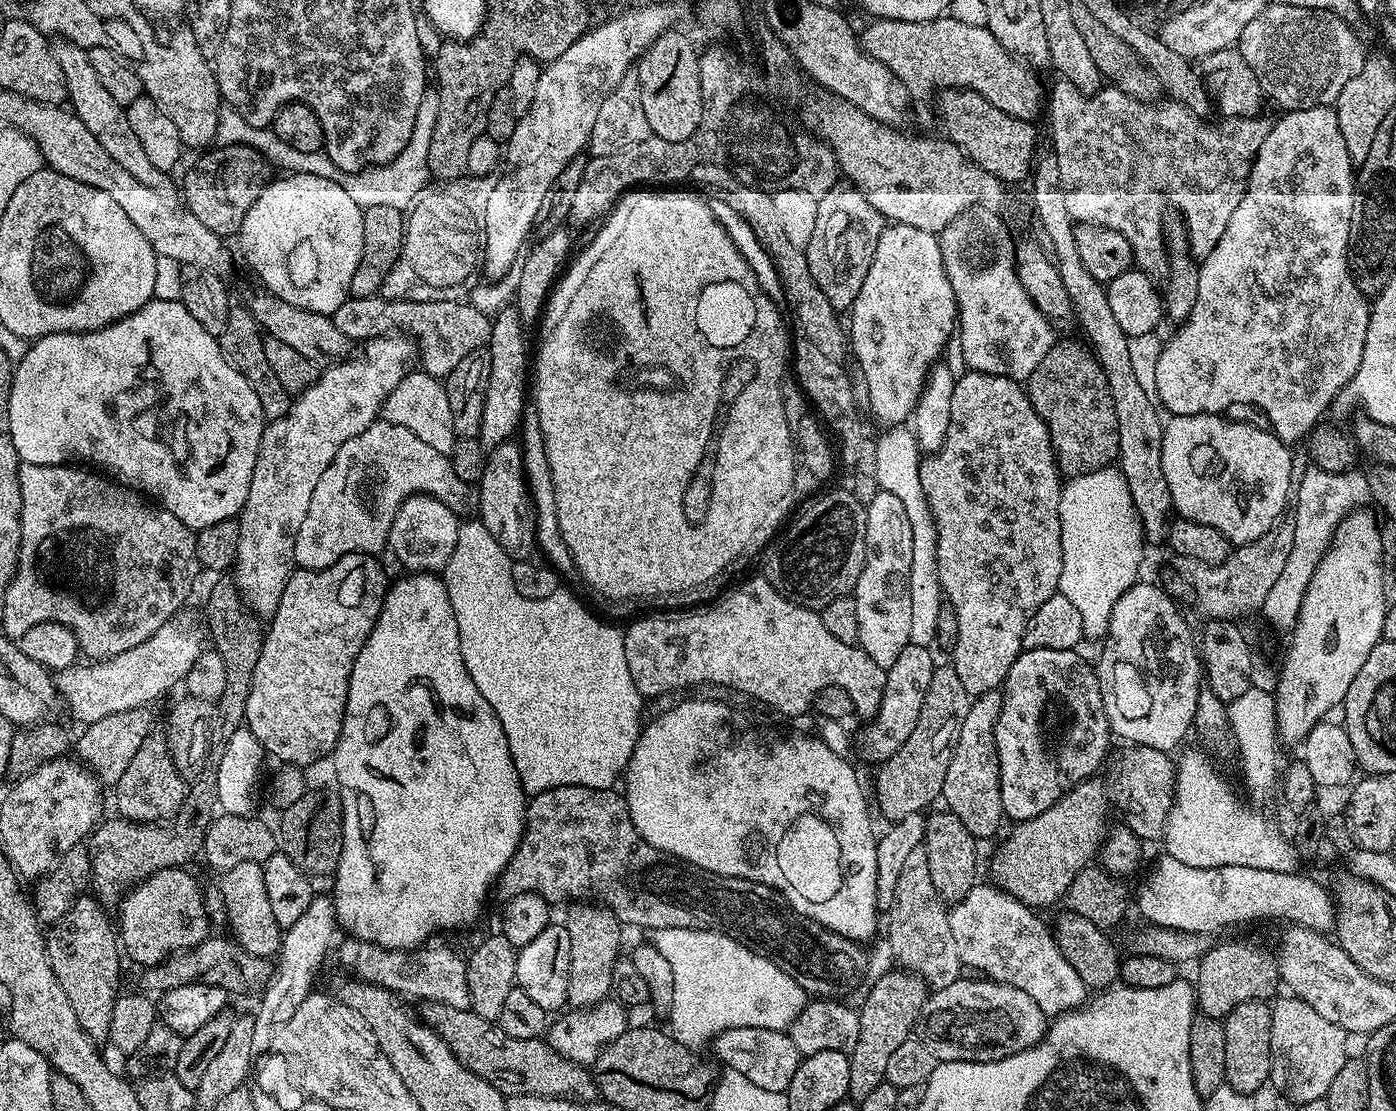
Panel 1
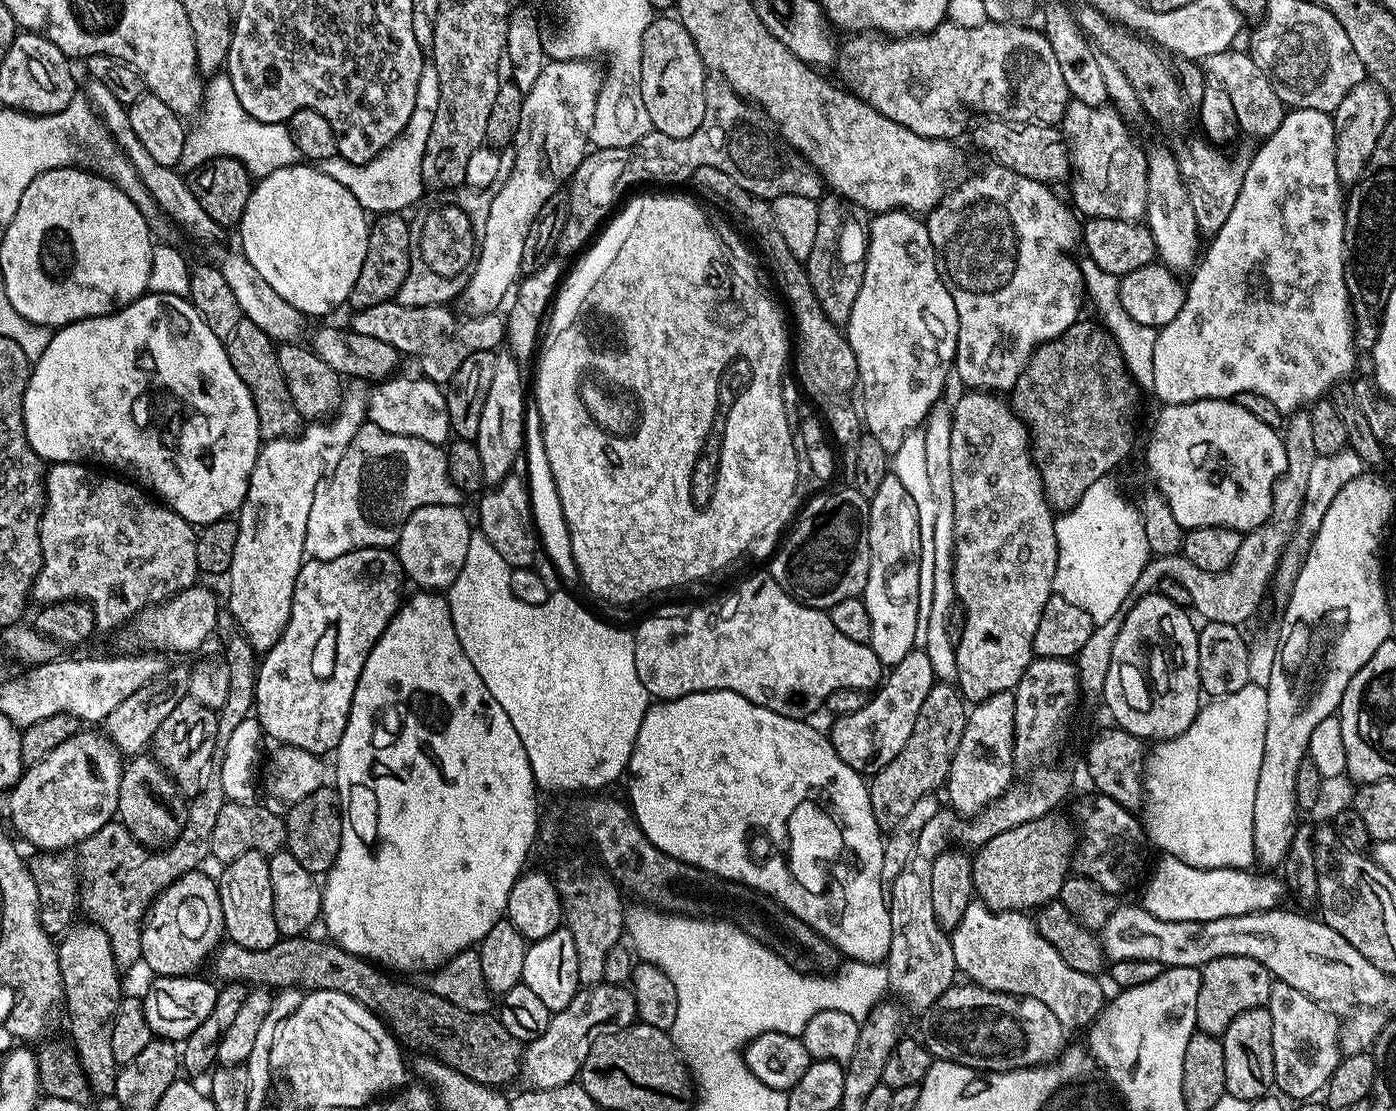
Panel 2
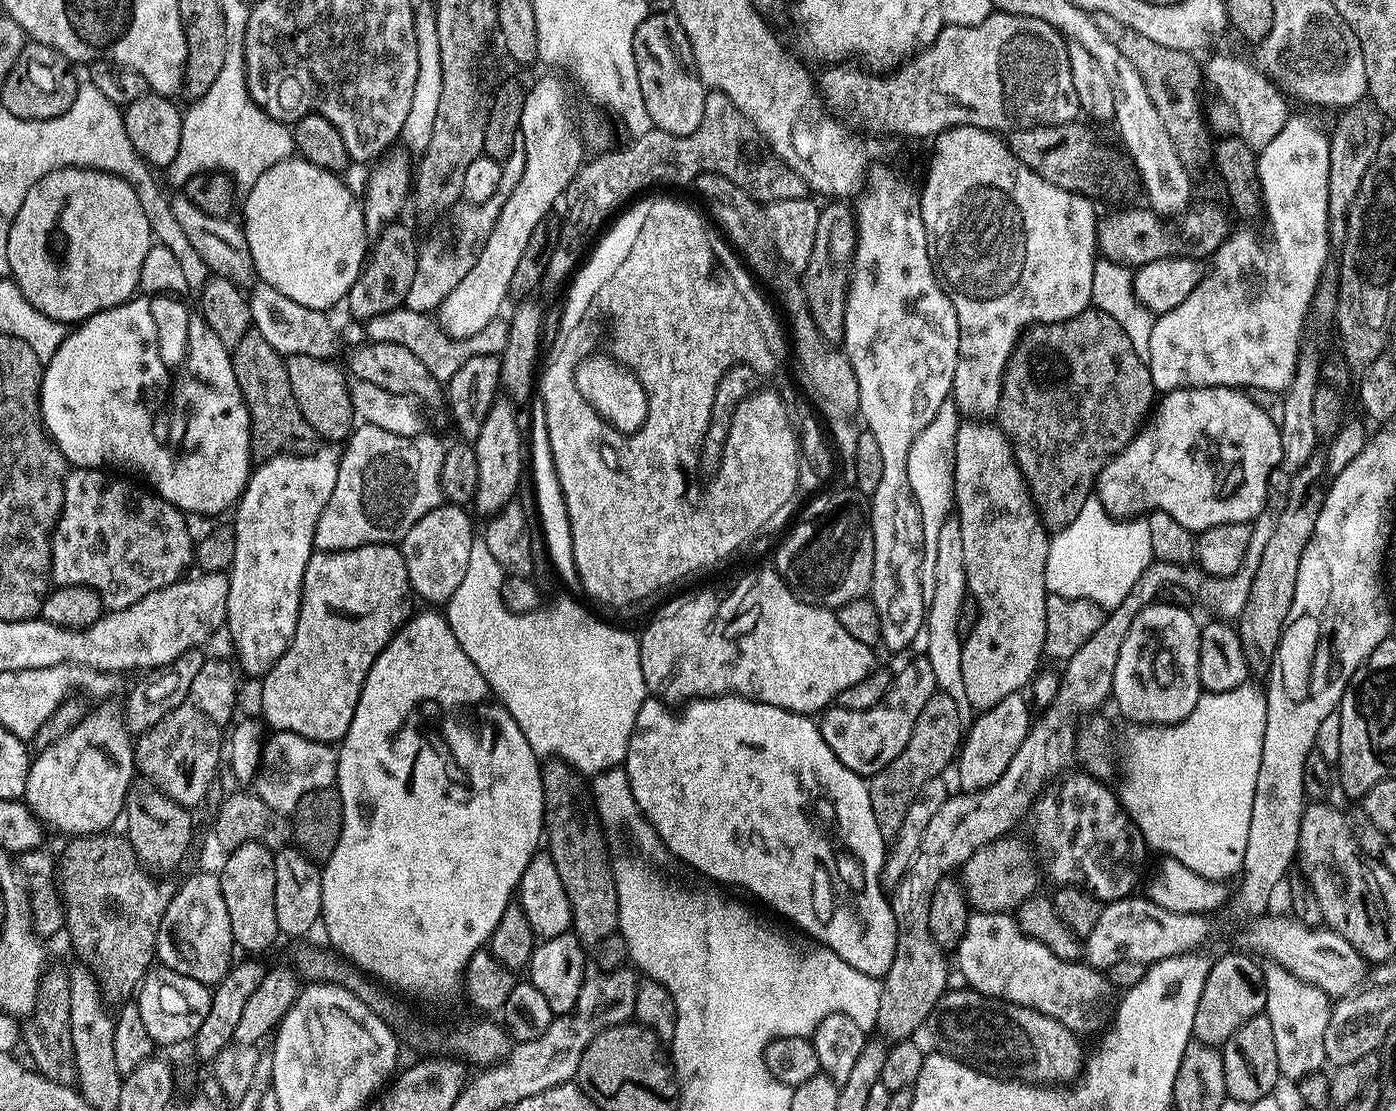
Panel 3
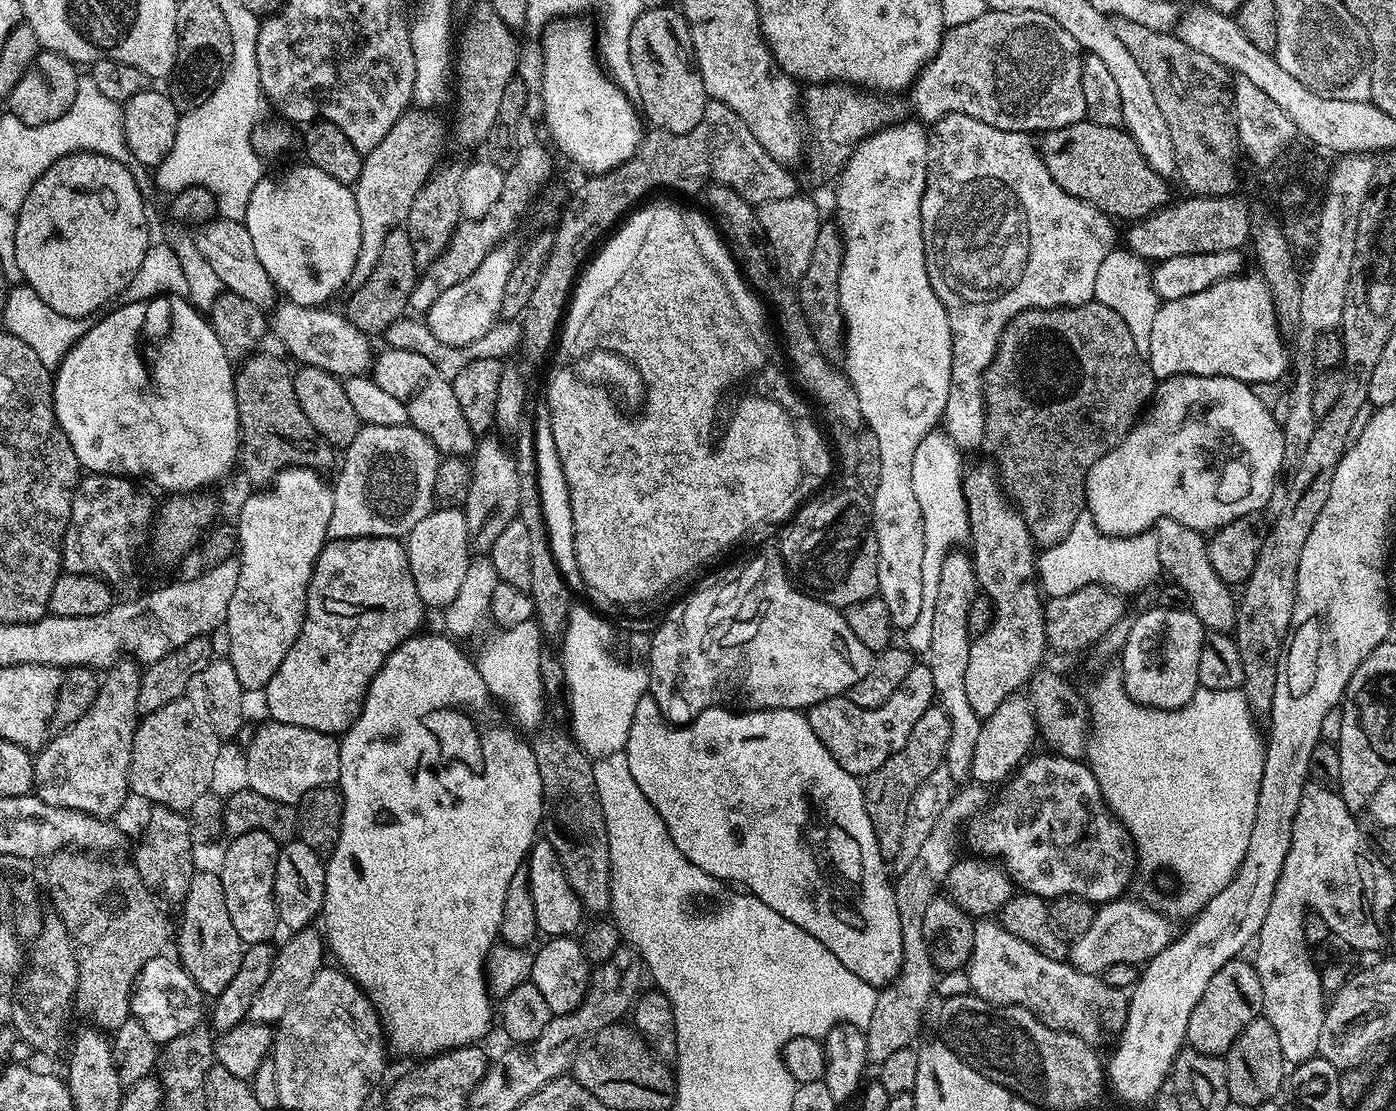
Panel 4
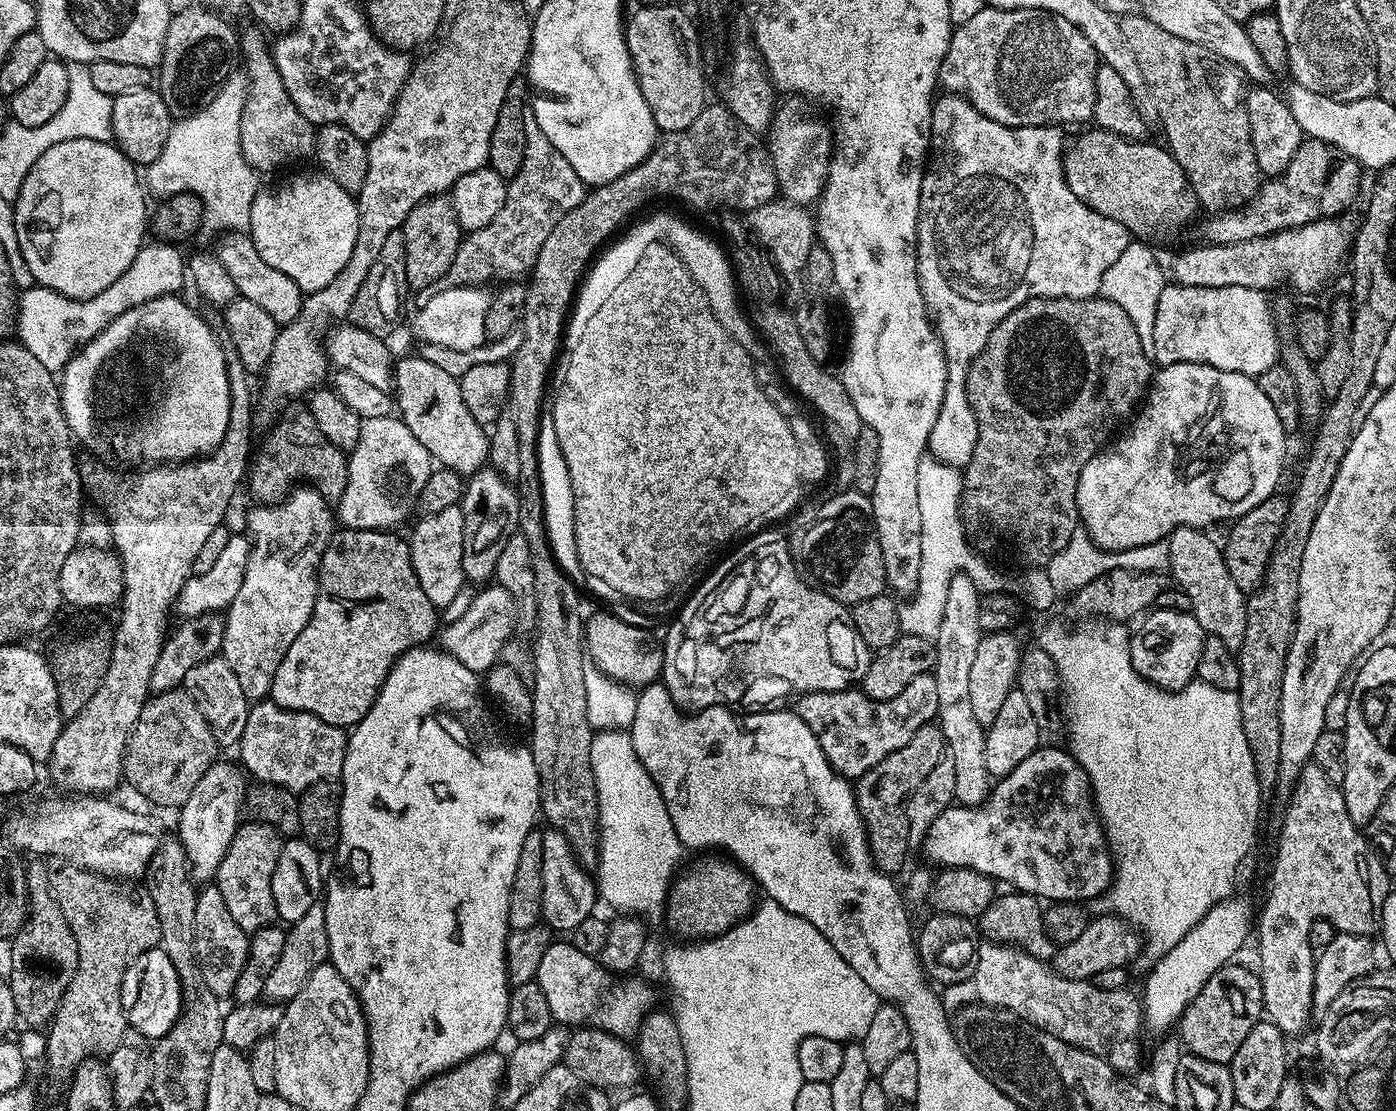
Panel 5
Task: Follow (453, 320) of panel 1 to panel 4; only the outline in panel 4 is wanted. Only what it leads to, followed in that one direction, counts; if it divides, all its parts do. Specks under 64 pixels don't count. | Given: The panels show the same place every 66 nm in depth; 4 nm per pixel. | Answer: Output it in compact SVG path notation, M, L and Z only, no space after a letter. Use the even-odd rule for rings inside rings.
M500 318L497 319L490 330L486 330L486 334L482 334L482 338L477 338L475 342L470 342L466 346L446 346L446 342L438 342L438 338L434 338L434 334L428 329L428 325L423 319L408 319L395 320L383 332L382 340L385 340L383 343L390 348L414 350L414 354L422 354L422 358L427 358L446 378L456 376L458 370L462 370L462 366L470 366L470 362L478 362L478 358L494 358L503 361L508 358L504 356L510 355L515 347L517 349L524 338L524 329L519 319L505 320Z

